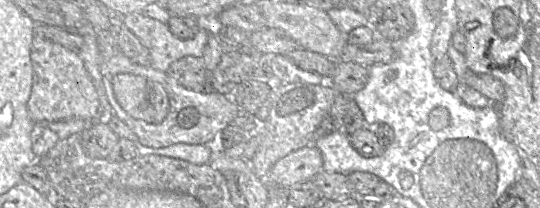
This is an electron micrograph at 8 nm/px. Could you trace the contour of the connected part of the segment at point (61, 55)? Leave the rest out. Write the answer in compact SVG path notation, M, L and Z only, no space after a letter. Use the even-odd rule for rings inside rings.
M36 33L31 45L31 62L33 82L27 107L35 124L50 124L71 118L99 120L99 95L77 52Z

